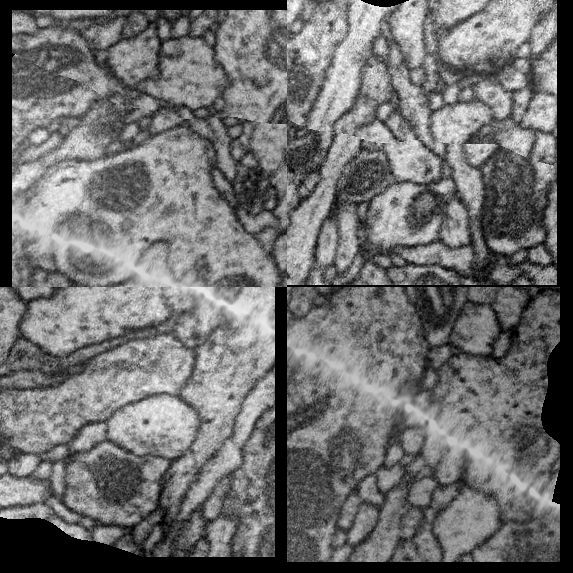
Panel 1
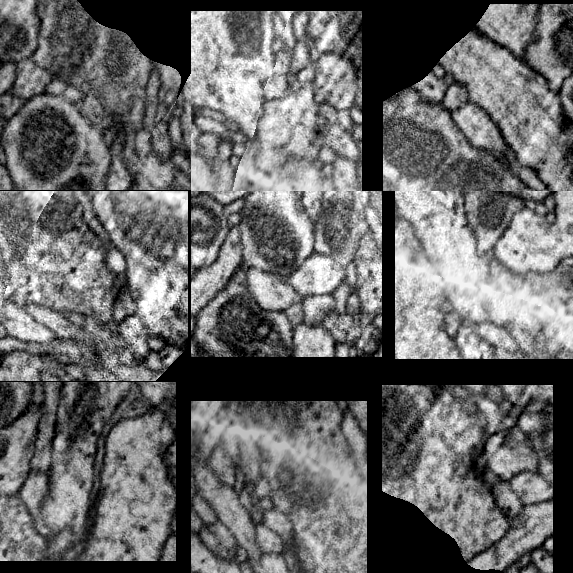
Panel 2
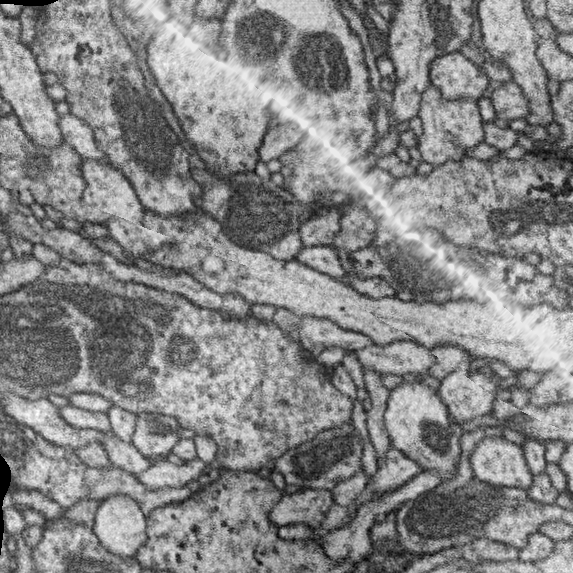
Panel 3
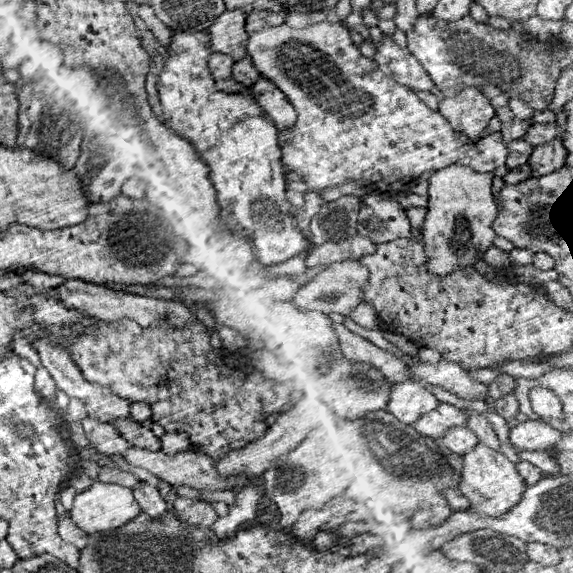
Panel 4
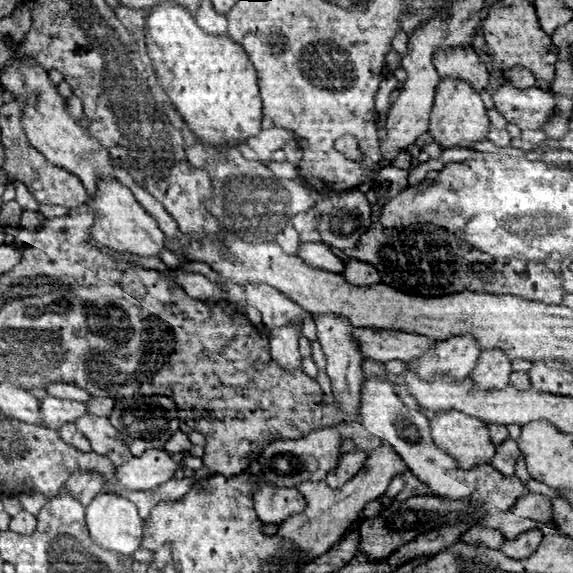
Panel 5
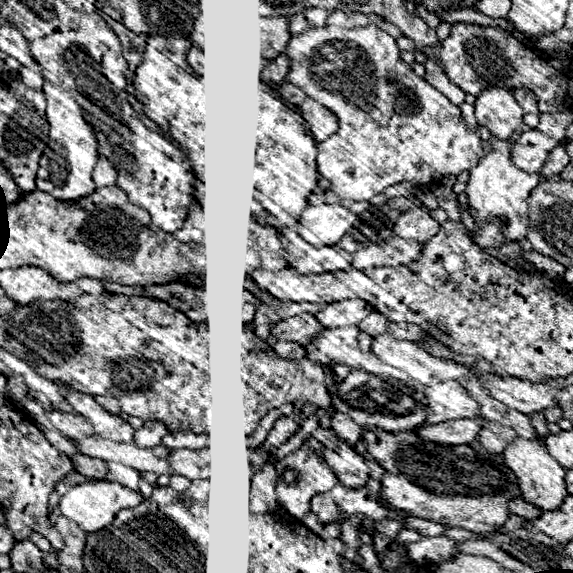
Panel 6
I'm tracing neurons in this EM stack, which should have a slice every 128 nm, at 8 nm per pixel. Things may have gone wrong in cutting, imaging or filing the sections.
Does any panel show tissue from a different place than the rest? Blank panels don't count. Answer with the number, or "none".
none

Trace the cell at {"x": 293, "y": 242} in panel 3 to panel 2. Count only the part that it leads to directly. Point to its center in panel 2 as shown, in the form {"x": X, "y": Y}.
{"x": 489, "y": 212}

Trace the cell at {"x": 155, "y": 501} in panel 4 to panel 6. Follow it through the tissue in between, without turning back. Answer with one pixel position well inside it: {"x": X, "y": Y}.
{"x": 129, "y": 478}

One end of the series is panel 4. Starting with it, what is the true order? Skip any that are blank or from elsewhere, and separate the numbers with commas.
4, 6, 2, 1, 3, 5

